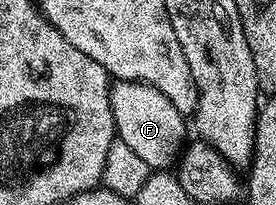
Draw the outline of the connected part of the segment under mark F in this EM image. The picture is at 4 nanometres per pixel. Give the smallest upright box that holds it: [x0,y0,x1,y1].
[110,80,186,170]

